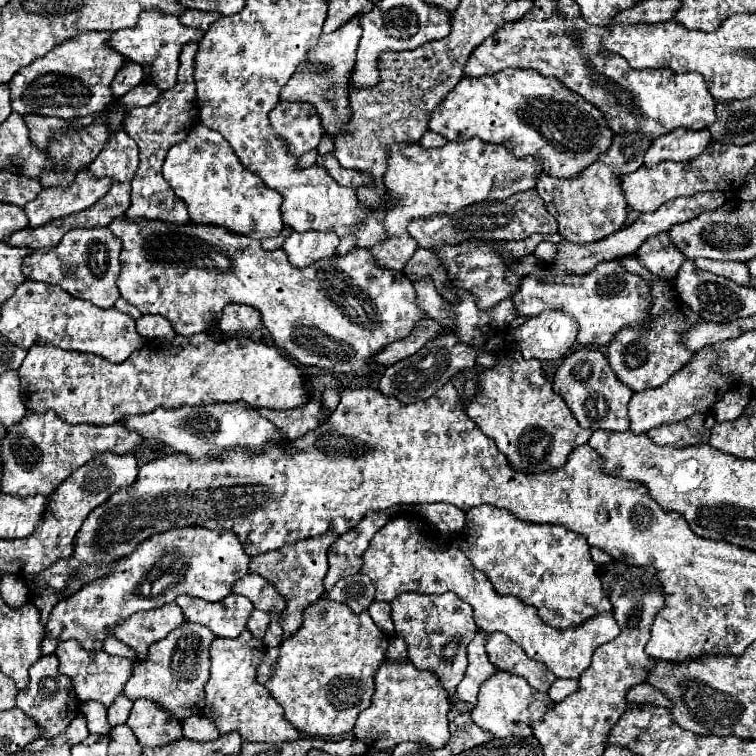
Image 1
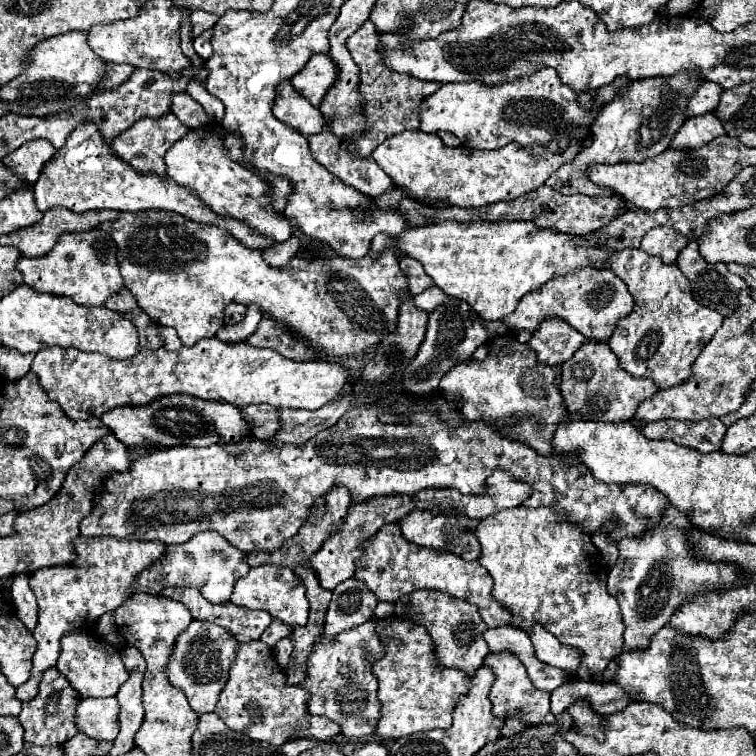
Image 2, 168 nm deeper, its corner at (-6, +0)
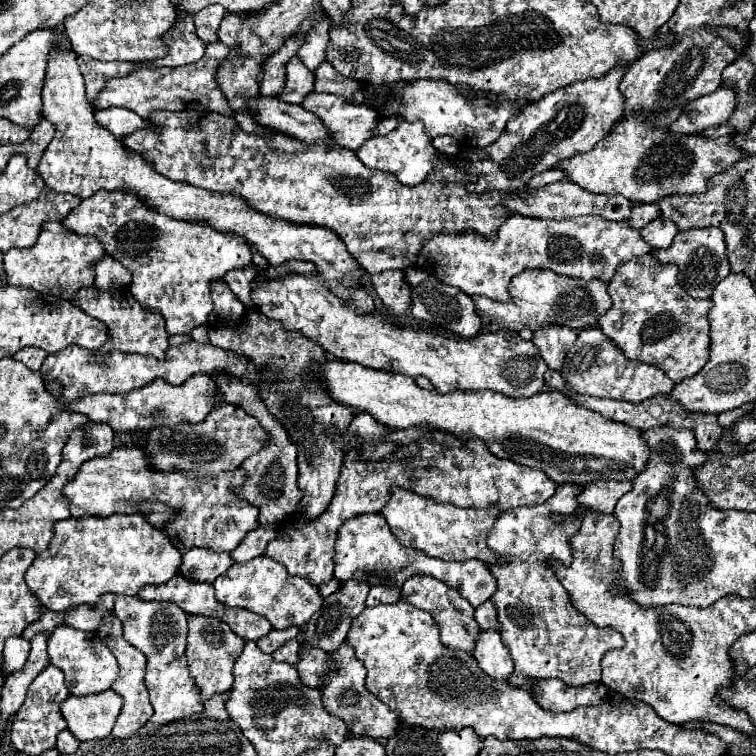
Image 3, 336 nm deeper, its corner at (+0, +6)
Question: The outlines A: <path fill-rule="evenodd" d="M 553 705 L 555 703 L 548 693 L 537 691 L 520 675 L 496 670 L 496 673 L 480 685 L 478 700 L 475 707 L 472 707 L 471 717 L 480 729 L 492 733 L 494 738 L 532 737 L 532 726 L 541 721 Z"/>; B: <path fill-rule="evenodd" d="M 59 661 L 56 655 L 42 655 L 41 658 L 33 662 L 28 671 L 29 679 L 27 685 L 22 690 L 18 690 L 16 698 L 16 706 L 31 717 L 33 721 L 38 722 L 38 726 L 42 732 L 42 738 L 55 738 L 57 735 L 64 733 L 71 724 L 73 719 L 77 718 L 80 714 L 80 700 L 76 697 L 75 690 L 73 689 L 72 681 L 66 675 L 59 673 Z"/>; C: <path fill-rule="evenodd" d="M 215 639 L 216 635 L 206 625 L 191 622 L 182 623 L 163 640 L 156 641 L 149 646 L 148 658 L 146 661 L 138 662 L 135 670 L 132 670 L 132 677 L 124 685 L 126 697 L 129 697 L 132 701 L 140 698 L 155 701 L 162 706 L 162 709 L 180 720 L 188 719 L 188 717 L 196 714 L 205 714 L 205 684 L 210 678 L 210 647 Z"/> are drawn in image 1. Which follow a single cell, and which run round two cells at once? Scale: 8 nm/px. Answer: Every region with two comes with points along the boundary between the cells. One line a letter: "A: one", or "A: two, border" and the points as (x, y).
A: one
B: one
C: one

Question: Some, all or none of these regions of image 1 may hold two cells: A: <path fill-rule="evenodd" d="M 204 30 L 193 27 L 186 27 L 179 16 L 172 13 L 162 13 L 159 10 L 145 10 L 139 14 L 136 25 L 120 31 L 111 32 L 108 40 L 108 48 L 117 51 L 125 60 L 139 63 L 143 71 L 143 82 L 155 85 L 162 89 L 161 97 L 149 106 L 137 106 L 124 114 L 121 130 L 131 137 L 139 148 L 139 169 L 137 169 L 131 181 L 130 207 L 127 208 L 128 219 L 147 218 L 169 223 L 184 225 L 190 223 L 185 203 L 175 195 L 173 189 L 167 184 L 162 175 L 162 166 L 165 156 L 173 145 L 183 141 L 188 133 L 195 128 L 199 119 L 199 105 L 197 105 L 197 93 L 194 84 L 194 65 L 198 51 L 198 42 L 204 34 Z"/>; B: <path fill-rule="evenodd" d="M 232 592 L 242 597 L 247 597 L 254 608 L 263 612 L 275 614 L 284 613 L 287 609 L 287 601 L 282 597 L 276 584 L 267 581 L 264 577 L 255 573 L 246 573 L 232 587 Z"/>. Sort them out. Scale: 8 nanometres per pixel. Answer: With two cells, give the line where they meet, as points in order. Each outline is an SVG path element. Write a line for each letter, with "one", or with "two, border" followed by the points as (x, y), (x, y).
A: two, border (197, 42), (190, 41), (182, 47), (177, 60), (177, 80), (170, 88), (162, 91)
B: one

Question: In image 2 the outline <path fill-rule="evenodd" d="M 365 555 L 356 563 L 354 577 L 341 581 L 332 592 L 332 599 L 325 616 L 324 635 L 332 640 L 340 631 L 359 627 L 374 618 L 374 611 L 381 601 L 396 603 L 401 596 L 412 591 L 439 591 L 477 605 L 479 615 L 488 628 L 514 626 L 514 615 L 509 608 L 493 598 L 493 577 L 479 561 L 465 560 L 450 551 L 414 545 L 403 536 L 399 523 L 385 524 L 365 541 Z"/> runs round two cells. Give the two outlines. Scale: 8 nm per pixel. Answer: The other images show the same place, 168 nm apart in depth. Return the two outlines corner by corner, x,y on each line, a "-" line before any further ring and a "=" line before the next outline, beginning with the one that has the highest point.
398,522
383,525
371,539
365,541
364,550
365,555
356,563
354,577
363,581
379,602
396,603
401,596
412,591
439,591
477,605
479,615
488,628
514,626
516,623
512,611
493,598
493,577
479,561
465,560
450,551
414,545
405,539
=
355,577
341,581
332,592
325,616
324,635
332,640
340,631
359,627
374,618
374,611
379,603
376,595
363,581

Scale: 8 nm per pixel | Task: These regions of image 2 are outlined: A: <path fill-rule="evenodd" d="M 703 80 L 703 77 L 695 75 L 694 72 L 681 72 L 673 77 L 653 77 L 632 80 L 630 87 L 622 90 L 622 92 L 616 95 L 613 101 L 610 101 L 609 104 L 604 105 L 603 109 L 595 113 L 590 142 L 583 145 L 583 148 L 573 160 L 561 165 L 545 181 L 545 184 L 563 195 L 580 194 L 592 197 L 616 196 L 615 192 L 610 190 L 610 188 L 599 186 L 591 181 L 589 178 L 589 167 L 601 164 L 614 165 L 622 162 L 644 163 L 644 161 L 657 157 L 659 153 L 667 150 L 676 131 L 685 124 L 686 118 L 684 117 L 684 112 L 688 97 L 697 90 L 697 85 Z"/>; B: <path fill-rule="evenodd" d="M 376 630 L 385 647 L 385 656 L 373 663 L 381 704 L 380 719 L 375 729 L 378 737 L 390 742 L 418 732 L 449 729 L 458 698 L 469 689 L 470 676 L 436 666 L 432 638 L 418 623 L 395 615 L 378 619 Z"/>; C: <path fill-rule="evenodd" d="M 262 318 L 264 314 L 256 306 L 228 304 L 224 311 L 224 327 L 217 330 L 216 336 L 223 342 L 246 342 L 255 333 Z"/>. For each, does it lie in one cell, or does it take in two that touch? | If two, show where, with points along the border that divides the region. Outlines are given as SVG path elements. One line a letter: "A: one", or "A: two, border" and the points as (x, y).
A: one
B: one
C: two, border (247, 306), (244, 316), (238, 322), (224, 327)

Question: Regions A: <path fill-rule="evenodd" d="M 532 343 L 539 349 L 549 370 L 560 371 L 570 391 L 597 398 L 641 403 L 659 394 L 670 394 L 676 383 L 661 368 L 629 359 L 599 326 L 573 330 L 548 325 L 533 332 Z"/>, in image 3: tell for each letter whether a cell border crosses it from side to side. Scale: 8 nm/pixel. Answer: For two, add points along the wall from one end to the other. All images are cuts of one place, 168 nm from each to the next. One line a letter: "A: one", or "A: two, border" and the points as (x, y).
A: two, border (578, 330), (574, 342), (564, 356), (561, 370)

